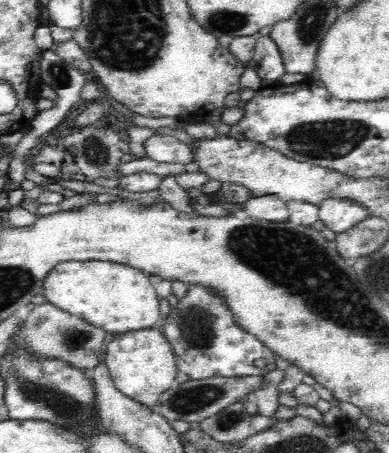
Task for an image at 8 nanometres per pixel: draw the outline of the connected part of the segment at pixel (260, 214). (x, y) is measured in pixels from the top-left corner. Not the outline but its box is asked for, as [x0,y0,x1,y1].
[240,195,288,222]

